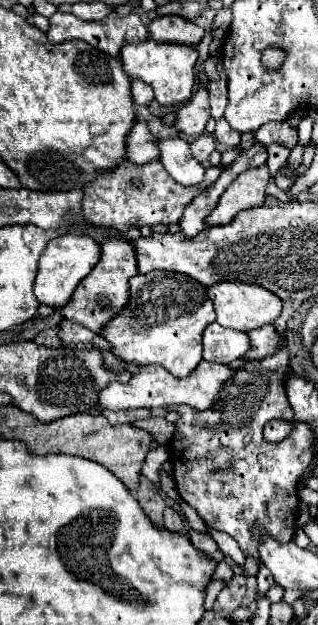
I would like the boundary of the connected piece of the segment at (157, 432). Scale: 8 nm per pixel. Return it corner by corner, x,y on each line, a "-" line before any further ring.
151,417
151,419
145,419
145,421
135,421
133,425
151,433
155,443
161,443
161,445
167,445
171,441
171,437
175,435
175,423
169,423
167,419

